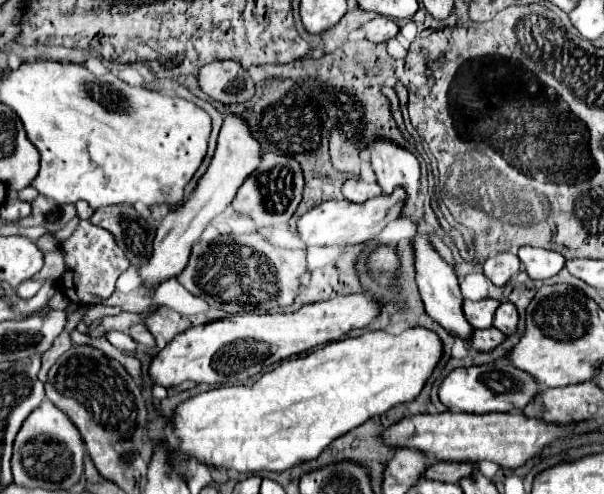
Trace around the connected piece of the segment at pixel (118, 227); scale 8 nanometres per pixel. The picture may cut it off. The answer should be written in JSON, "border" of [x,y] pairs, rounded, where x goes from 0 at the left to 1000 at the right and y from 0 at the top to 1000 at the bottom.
{"border":[[[215,415],[166,419],[152,435],[152,451],[179,464],[192,480],[195,500],[209,512],[222,540],[228,540],[248,520],[255,464],[222,419]]]}

